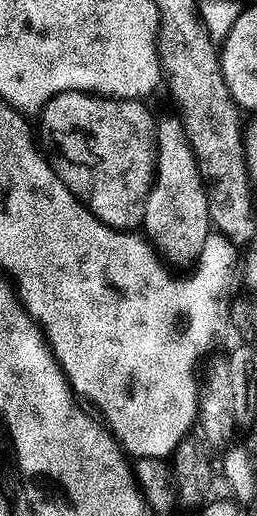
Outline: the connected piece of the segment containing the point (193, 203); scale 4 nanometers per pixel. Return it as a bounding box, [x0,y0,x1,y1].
[141,115,213,265]

